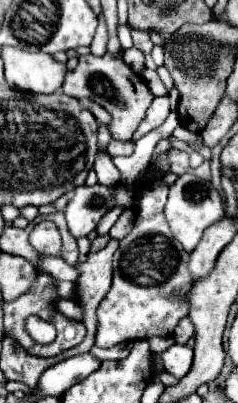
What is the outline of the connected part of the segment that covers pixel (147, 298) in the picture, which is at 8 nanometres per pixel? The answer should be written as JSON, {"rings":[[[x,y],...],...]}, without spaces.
{"rings":[[[144,185],[140,189],[134,227],[120,241],[114,255],[112,287],[96,309],[96,347],[110,349],[144,337],[168,337],[174,333],[178,321],[188,315],[188,303],[170,301],[168,297],[170,293],[188,293],[192,275],[188,275],[188,253],[176,243],[162,211],[166,195],[168,185]]]}

